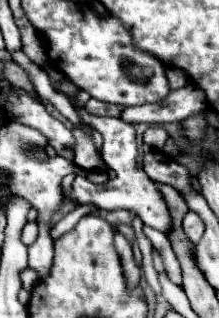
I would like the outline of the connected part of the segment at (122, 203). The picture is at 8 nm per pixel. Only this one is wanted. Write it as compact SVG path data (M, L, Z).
M82 111L82 121L86 125L92 125L102 133L102 158L106 165L109 165L116 176L112 181L104 185L90 183L86 177L74 179L72 189L68 193L68 199L76 205L94 205L98 209L130 209L142 217L144 225L150 225L162 233L166 233L166 227L170 225L170 217L166 215L166 203L160 195L160 191L154 187L150 177L138 169L136 165L136 155L138 155L138 145L136 145L136 131L130 123L122 119L112 119L112 117L92 117L86 111Z

